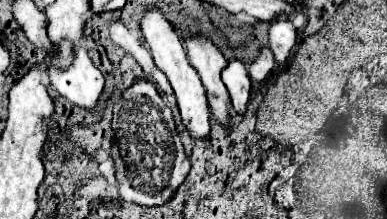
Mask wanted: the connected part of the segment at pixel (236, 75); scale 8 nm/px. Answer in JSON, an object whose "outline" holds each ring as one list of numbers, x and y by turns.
{"outline":[[228,60,226,68,222,70,222,82,228,88,232,106,236,112,246,112,248,100,250,100,250,78,248,78,248,70,242,62,238,60]]}

